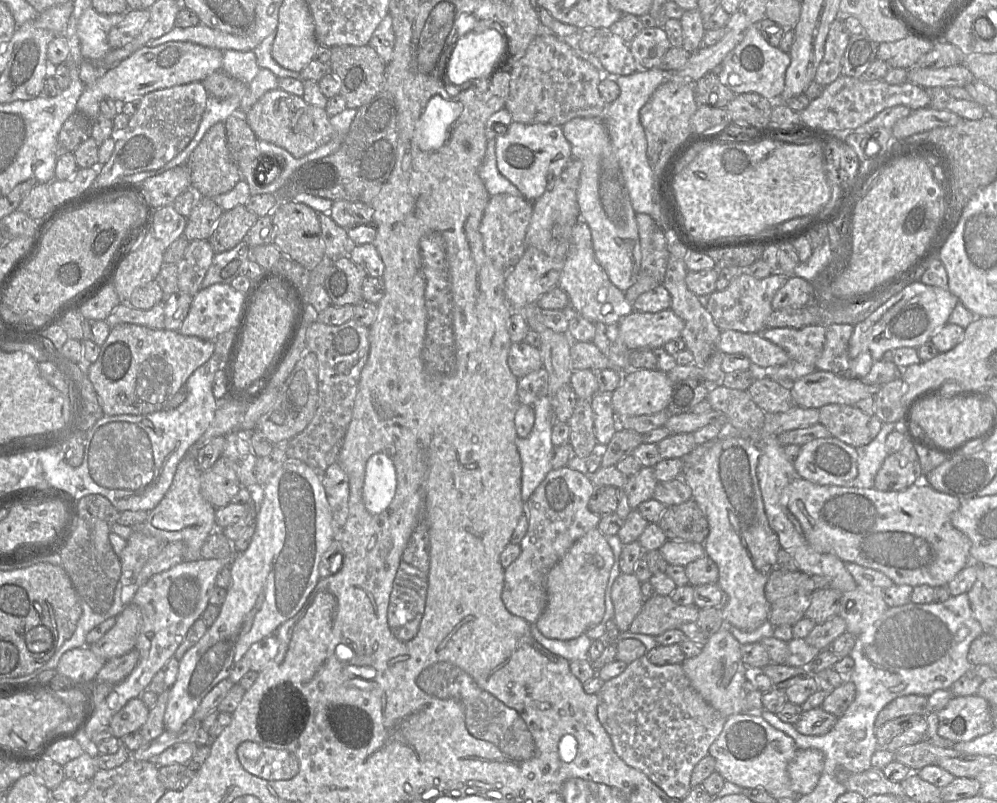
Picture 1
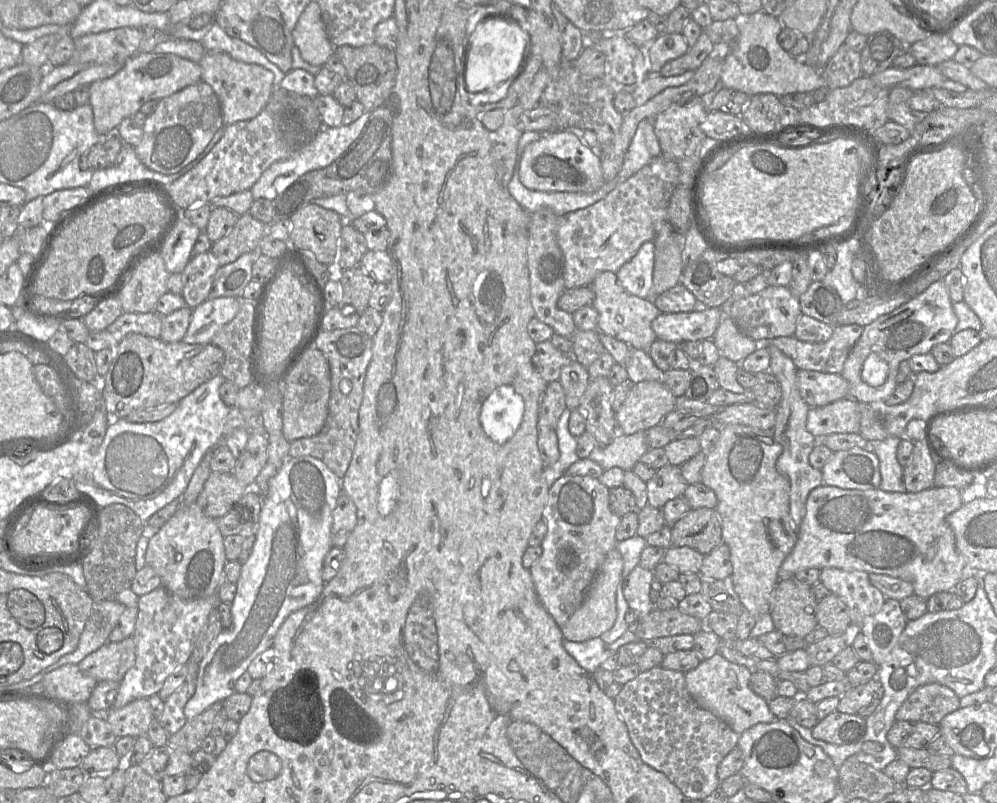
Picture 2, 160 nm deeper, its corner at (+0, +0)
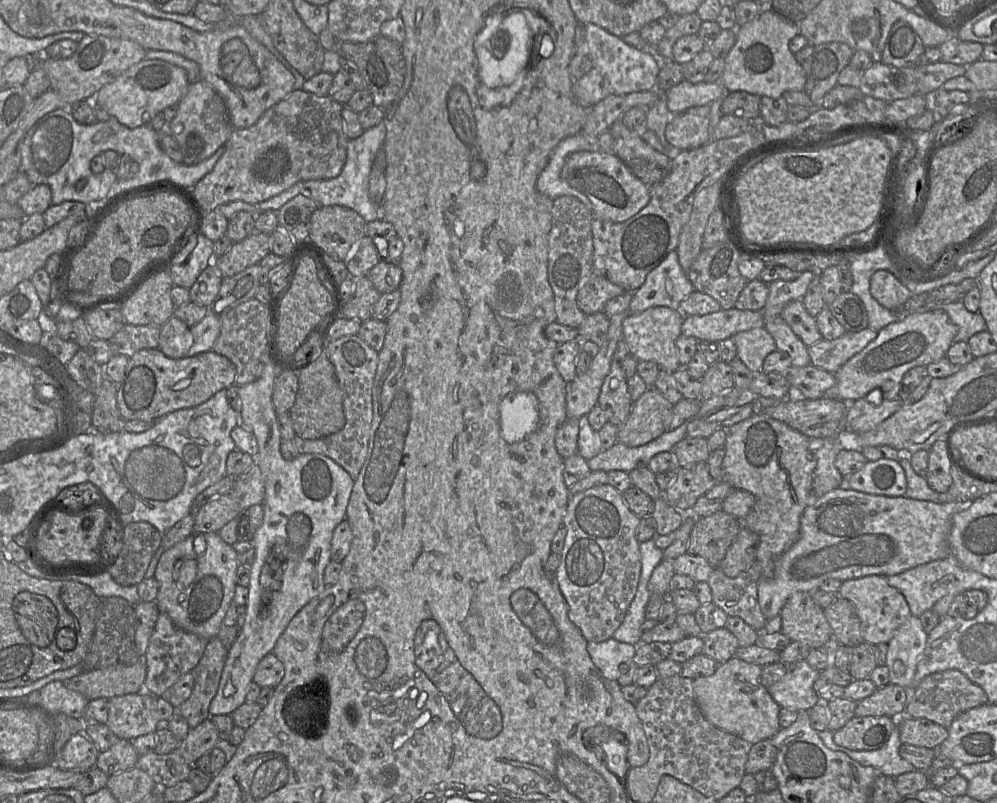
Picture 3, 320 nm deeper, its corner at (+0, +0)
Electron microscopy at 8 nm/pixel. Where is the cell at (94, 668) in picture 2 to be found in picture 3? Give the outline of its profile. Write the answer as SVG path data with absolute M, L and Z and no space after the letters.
M140 657L132 665L115 665L83 671L64 683L68 689L80 693L91 701L144 691L145 678L146 665L143 657Z

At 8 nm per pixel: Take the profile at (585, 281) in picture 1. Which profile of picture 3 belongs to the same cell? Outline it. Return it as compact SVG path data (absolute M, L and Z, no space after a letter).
M664 306L648 308L640 313L627 315L622 322L622 336L628 351L638 361L651 361L673 373L682 367L676 340L681 335L684 314Z

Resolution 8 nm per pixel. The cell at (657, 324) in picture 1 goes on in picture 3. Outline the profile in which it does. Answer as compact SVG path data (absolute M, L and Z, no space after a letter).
M731 308L706 315L684 316L681 335L699 341L718 342L756 328L764 328L762 312Z

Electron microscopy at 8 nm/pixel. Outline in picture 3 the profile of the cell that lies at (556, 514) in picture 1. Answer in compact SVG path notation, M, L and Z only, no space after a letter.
M609 484L596 485L584 491L570 495L567 510L562 522L562 525L566 528L567 533L563 549L560 553L560 563L554 573L556 575L560 590L567 601L569 618L580 629L587 641L602 642L613 638L614 632L623 622L627 610L635 598L642 570L642 560L639 549L640 542L636 538L636 529L640 519L641 518L635 515L625 504L622 493Z

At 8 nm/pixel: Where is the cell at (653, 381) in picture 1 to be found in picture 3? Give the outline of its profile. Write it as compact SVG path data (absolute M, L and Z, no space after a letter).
M648 388L633 401L628 417L618 428L618 441L637 447L656 439L669 429L672 408L658 390Z

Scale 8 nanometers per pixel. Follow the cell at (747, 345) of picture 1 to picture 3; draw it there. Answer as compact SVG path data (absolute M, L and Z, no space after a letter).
M866 328L859 332L845 332L834 340L821 341L807 347L810 364L835 374L850 358L862 351L877 336Z

